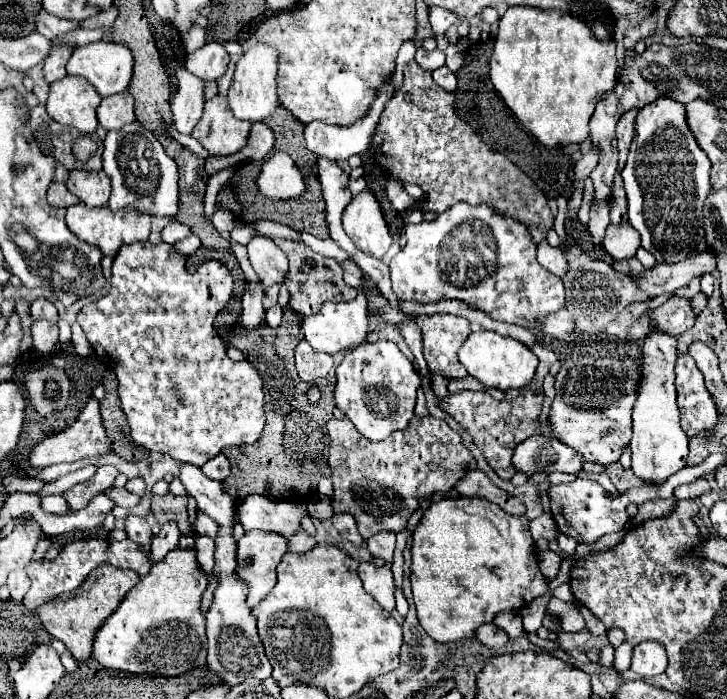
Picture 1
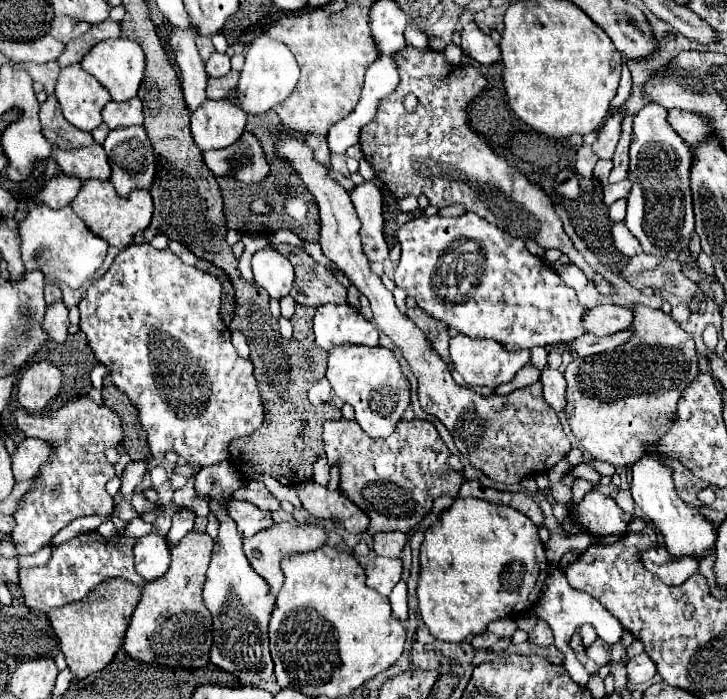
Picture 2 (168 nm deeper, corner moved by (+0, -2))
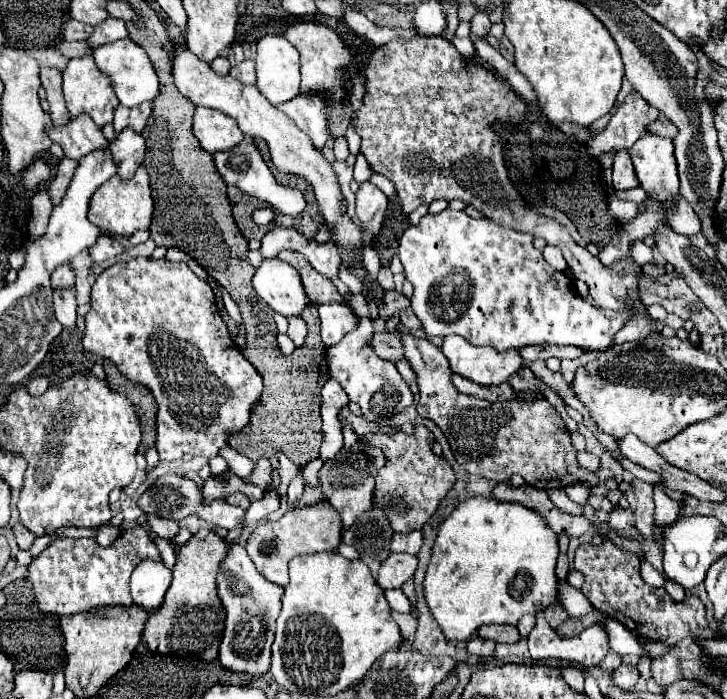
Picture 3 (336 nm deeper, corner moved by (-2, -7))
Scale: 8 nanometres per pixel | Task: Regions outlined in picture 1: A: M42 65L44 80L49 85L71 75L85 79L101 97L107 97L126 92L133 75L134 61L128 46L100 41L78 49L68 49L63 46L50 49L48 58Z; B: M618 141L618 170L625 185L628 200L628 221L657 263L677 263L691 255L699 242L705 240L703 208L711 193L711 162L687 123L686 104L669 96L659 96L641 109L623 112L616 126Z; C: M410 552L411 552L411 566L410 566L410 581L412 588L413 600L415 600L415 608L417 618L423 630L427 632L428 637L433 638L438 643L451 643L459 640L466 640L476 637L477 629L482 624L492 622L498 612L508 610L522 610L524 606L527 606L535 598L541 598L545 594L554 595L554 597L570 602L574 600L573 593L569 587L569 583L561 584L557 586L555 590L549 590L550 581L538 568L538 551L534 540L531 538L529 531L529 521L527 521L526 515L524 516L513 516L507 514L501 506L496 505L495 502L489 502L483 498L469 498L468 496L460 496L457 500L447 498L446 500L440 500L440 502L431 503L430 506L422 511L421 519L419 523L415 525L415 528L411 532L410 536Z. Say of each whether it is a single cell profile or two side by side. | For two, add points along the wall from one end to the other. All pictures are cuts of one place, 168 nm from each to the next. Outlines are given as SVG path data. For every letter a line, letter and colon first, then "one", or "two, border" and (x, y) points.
A: two, border (73, 49), (65, 65), (67, 75)
B: two, border (638, 109), (635, 116), (633, 138), (621, 171)
C: one

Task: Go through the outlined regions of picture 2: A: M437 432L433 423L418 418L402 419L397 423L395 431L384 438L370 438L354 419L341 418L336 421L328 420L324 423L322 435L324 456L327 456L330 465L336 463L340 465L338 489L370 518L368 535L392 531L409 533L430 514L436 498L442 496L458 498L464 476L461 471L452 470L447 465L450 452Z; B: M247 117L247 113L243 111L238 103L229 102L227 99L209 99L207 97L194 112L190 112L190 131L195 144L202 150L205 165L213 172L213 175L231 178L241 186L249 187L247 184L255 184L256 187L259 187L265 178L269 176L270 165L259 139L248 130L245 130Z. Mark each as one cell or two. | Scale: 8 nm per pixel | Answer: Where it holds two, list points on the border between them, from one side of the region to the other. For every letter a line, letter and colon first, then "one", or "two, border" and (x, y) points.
A: one
B: two, border (244, 129), (242, 134), (229, 145), (202, 152)

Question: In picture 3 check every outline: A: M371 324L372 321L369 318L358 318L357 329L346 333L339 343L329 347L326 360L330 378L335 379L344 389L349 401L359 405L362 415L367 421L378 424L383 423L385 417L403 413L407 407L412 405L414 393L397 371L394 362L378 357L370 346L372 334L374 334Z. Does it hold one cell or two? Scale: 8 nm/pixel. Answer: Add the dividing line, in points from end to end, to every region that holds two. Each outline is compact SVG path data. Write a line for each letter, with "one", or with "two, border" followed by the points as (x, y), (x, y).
A: one

